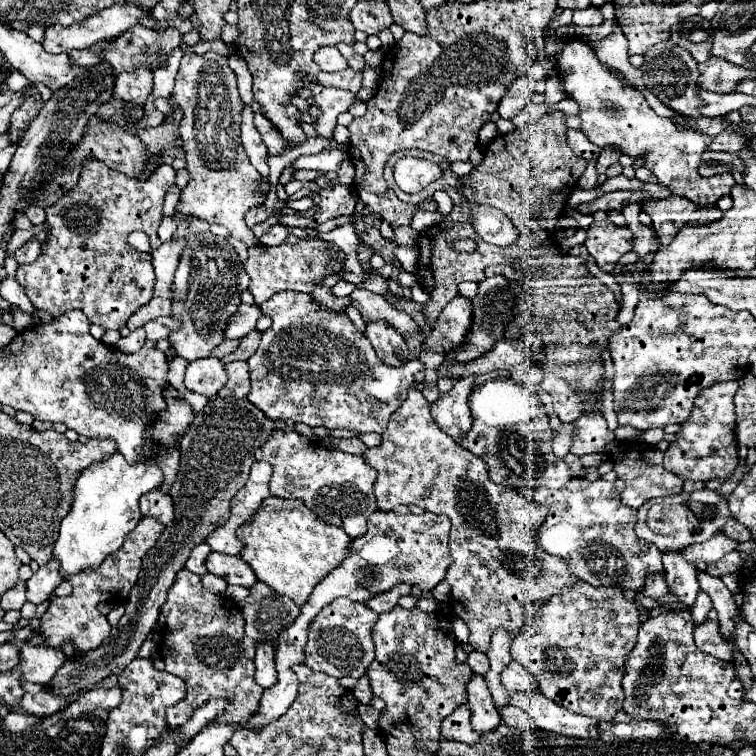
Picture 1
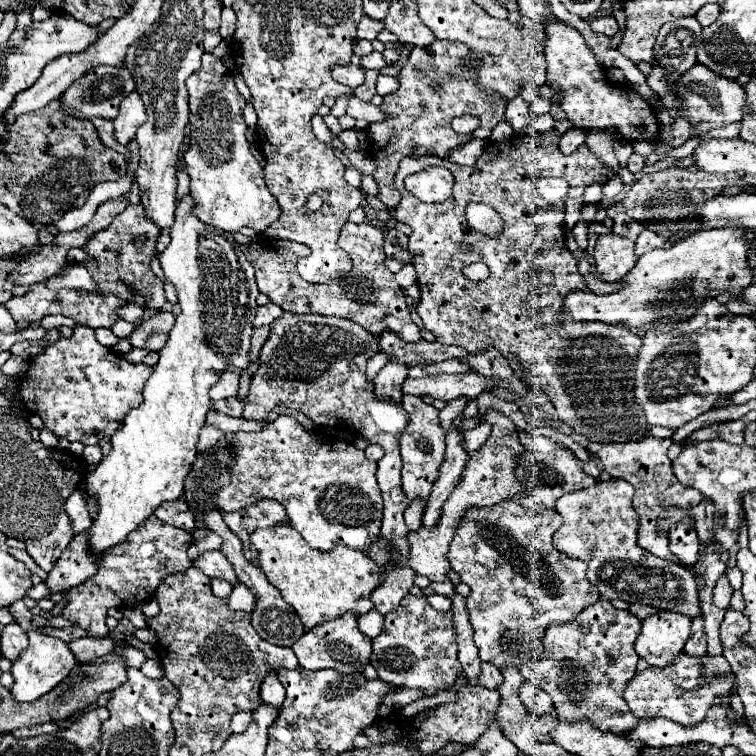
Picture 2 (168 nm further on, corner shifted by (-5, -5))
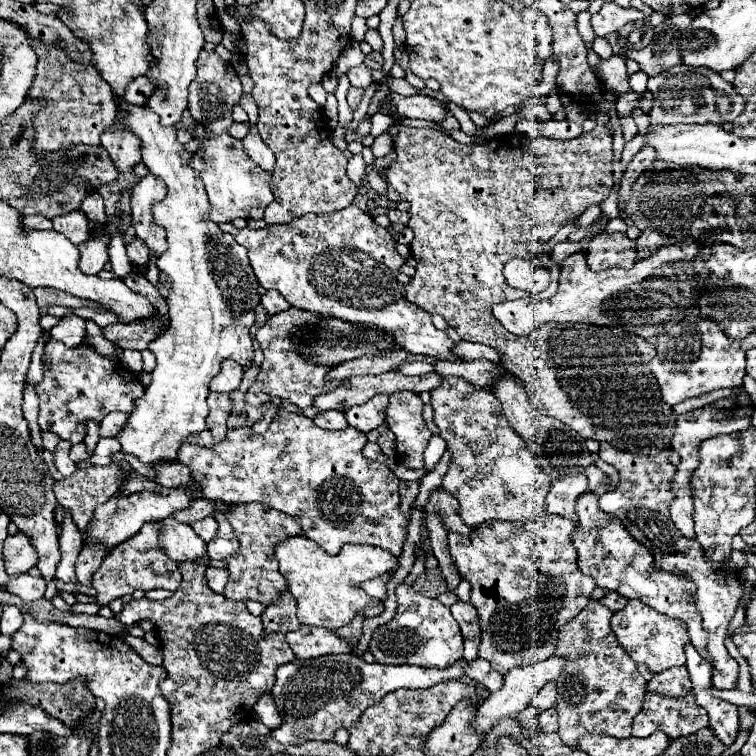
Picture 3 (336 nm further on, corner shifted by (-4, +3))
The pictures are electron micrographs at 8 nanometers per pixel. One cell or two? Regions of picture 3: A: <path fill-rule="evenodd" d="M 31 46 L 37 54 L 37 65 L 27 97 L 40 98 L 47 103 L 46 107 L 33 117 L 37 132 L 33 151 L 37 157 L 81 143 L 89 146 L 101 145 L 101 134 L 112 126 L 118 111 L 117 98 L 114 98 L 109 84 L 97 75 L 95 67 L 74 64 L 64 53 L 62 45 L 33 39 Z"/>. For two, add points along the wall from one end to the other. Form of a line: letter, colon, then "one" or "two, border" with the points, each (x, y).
A: one

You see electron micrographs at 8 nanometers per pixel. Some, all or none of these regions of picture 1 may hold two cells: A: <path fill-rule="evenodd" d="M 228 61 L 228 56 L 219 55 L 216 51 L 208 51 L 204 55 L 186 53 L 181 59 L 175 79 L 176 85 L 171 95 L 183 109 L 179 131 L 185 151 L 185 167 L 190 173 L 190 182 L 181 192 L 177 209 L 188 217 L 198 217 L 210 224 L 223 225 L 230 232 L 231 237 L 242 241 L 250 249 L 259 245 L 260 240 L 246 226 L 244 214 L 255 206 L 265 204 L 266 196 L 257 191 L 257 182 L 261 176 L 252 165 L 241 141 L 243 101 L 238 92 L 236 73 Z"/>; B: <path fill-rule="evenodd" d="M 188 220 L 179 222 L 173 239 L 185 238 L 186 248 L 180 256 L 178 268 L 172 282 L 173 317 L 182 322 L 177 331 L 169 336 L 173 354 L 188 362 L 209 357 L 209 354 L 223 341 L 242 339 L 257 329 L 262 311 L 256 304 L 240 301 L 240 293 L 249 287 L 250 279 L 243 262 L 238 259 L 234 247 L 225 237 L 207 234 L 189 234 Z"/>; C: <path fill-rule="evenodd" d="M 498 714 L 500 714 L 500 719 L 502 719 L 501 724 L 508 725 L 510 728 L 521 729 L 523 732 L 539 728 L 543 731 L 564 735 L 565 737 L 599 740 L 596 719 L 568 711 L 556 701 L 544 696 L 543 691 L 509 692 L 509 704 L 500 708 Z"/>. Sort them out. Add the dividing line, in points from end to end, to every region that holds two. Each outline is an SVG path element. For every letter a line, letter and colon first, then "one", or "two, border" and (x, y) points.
A: one
B: two, border (241, 302), (223, 328), (223, 340)
C: two, border (508, 704), (519, 706), (537, 727)

